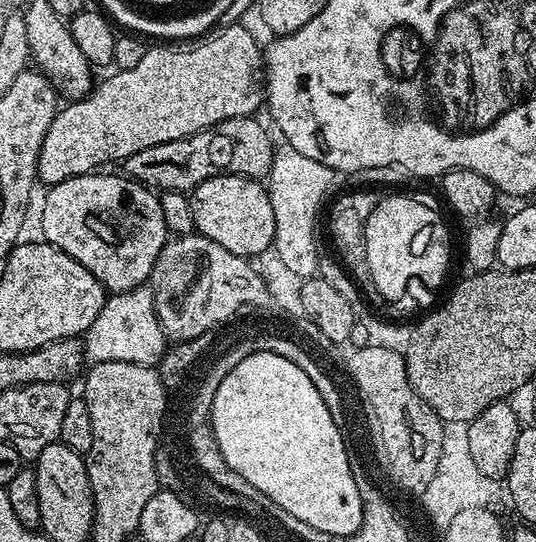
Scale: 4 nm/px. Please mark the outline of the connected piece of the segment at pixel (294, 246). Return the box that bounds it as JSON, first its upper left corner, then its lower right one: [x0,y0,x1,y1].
[267,141,335,280]

